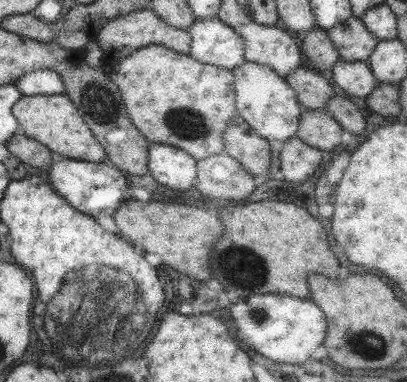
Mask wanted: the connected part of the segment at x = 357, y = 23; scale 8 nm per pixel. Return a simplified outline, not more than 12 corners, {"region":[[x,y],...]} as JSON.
{"region":[[360,18],[326,30],[340,59],[366,61],[378,39]]}

